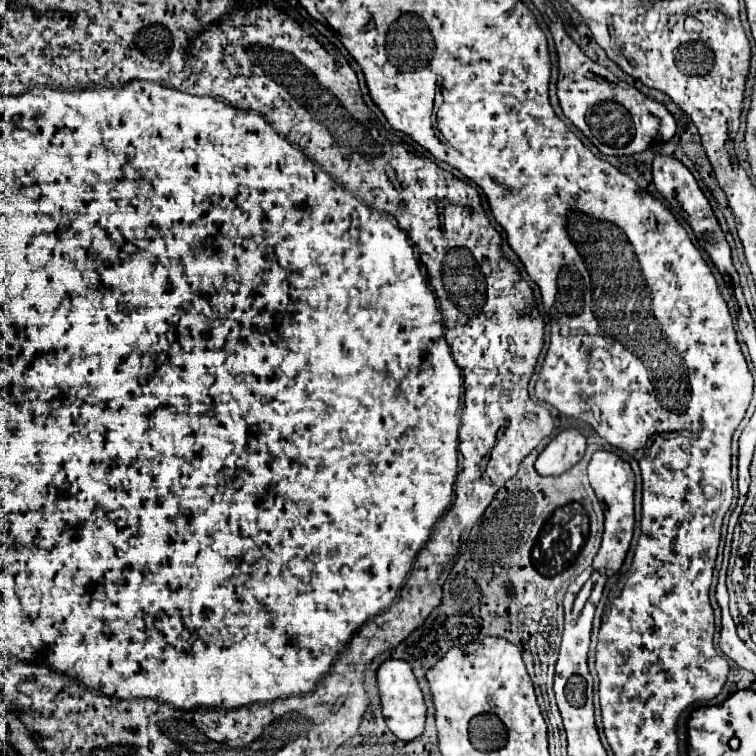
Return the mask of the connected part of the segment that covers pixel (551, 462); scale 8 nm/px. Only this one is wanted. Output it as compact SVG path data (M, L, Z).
M562 430L538 456L536 472L540 476L558 476L570 470L576 462L582 460L586 450L586 438L576 430Z

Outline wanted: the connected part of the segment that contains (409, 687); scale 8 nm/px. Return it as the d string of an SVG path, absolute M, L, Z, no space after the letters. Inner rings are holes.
M386 660L378 668L378 690L382 700L382 714L386 718L388 728L400 738L400 740L414 740L424 732L426 722L426 702L424 694L418 686L418 680L412 672L412 666L406 660Z

